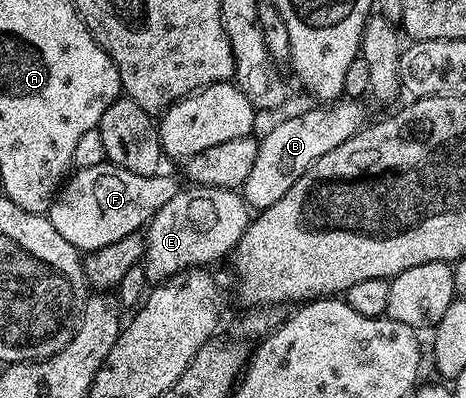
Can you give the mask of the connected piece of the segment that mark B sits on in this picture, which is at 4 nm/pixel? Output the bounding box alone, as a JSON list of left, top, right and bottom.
[241,99,364,211]

